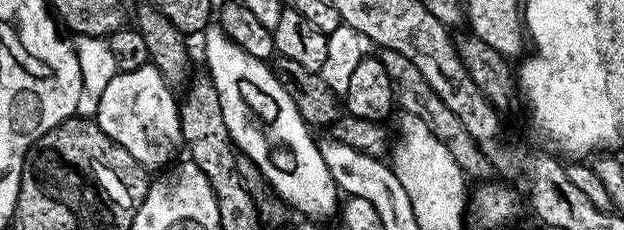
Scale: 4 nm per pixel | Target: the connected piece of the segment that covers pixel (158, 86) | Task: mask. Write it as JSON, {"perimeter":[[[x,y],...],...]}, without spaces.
{"perimeter":[[[153,65],[137,68],[137,72],[117,72],[105,87],[94,121],[112,140],[121,144],[121,148],[125,148],[133,160],[148,168],[163,168],[181,150],[183,141],[182,128],[179,126],[181,106],[177,98],[175,102],[175,98],[176,95],[165,84],[161,72],[157,72]]]}

